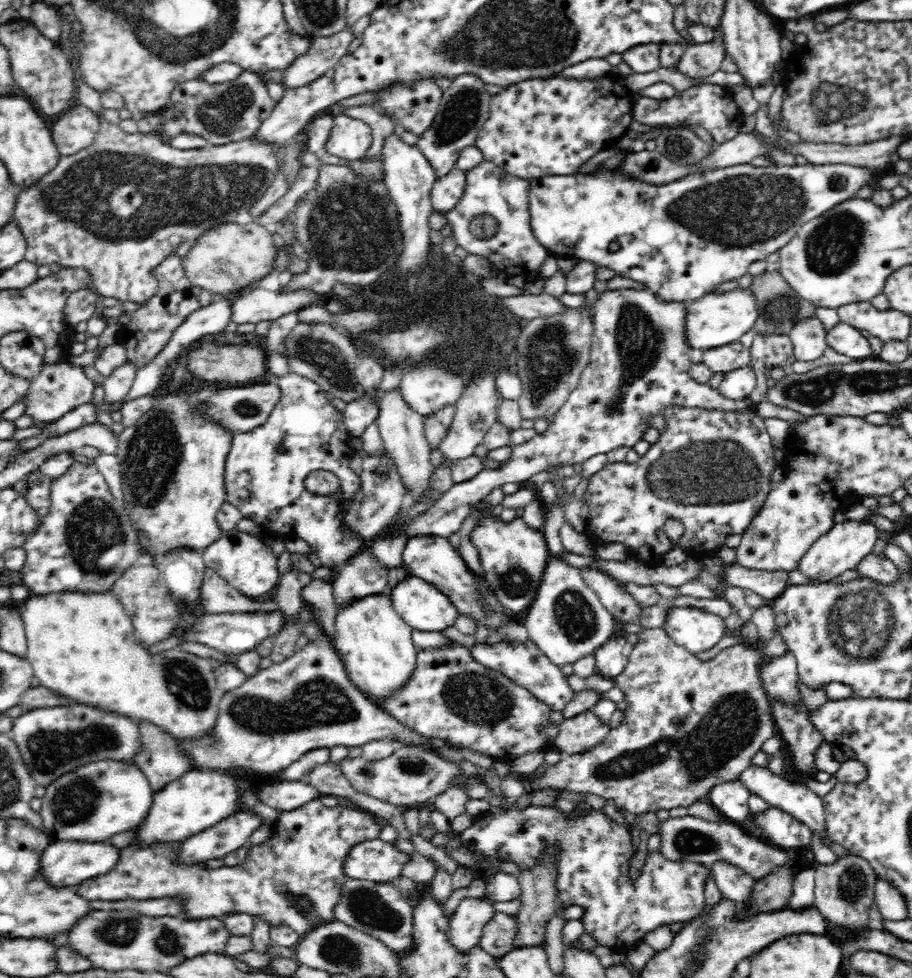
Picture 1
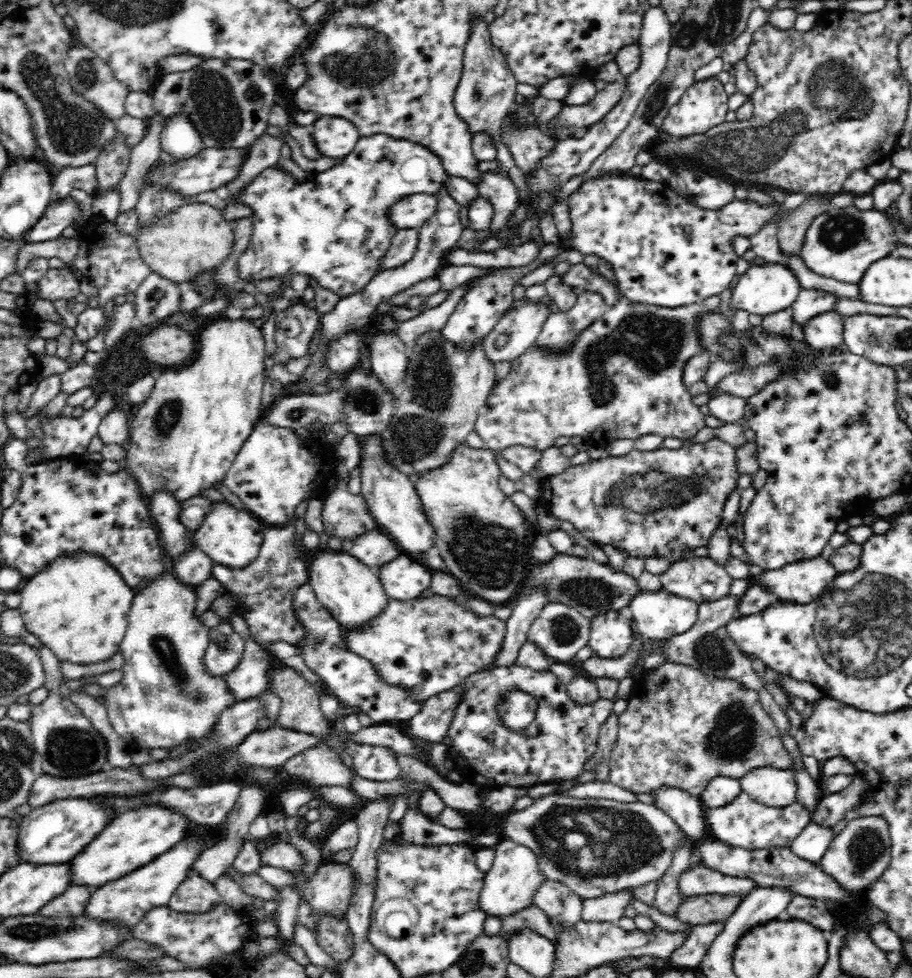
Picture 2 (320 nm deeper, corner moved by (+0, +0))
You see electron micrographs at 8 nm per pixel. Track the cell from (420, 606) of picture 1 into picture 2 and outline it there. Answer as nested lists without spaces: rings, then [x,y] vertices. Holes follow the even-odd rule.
[[[402,552],[394,561],[384,564],[378,574],[389,598],[410,600],[430,587],[434,572]]]

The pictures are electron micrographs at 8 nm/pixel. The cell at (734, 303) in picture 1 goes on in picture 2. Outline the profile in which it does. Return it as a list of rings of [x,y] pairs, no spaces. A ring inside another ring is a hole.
[[[764,262],[751,265],[743,274],[736,278],[732,285],[732,310],[747,310],[752,320],[758,320],[768,314],[787,310],[796,302],[802,285],[796,273],[786,264],[779,262]]]

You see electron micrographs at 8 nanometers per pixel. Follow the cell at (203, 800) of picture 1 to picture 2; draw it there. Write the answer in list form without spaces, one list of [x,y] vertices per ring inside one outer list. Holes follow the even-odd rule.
[[[156,805],[123,812],[70,860],[70,886],[96,888],[118,880],[176,846],[187,837],[188,828],[190,823],[180,813]]]

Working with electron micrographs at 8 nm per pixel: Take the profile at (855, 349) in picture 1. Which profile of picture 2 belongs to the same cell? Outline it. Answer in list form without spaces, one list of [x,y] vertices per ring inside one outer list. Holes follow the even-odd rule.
[[[838,310],[818,314],[802,324],[804,341],[820,351],[842,347],[843,322],[844,316]]]

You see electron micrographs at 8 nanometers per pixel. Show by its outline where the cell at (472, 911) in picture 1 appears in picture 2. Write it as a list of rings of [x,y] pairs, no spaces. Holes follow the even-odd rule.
[[[506,837],[495,846],[496,857],[485,874],[484,886],[480,893],[479,905],[492,916],[508,916],[524,910],[533,904],[536,891],[548,879],[538,866],[538,855],[529,846],[518,844]]]

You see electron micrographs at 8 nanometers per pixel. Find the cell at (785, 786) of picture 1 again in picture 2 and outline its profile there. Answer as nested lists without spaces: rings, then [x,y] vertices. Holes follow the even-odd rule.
[[[774,767],[750,770],[738,780],[741,790],[766,806],[788,806],[799,796],[796,772]]]

